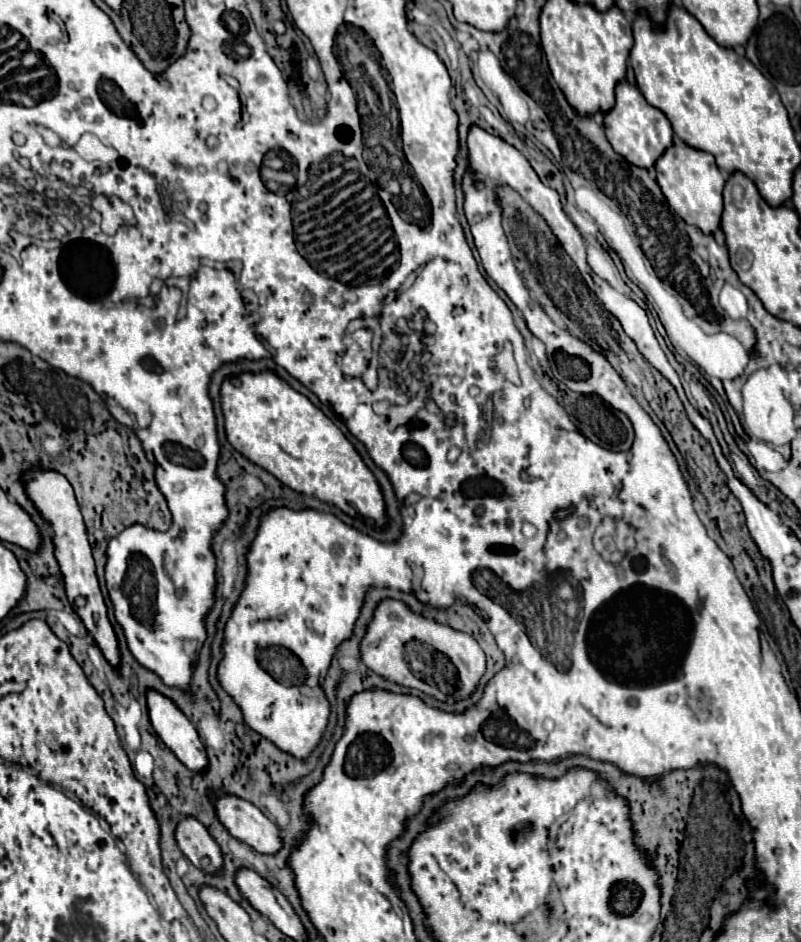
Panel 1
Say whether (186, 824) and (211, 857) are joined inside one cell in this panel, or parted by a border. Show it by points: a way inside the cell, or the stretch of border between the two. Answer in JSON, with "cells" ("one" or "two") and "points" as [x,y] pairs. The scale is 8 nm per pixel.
{"cells":"one","points":[[212,856]]}

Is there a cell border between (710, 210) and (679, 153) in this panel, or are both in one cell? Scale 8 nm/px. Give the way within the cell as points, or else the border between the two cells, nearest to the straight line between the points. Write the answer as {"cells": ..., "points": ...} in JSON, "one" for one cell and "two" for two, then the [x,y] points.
{"cells":"one","points":[[692,182]]}

